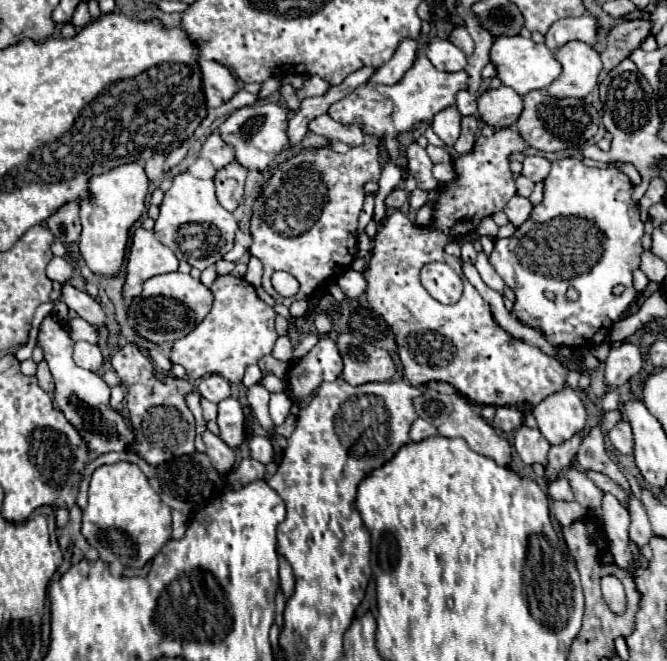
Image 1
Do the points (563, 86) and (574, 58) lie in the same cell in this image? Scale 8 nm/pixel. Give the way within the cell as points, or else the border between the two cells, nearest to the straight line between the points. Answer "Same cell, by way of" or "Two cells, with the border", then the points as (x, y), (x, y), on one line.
Same cell, by way of (573, 71)

